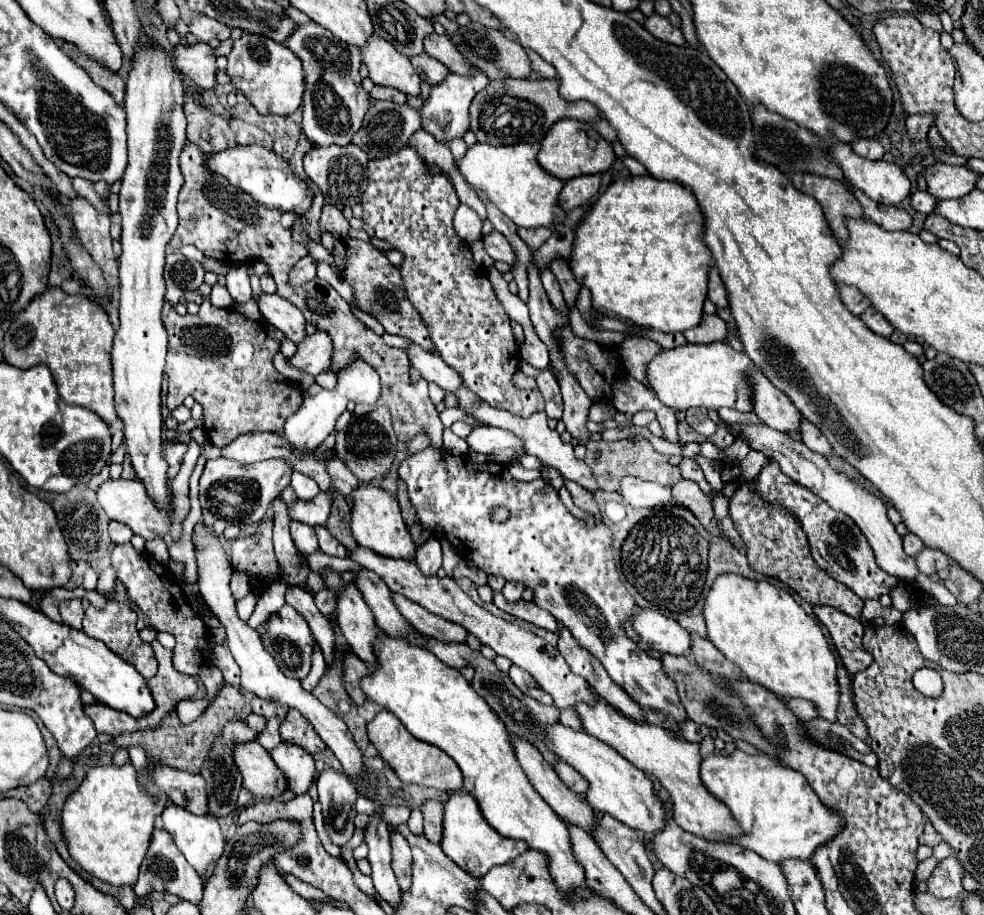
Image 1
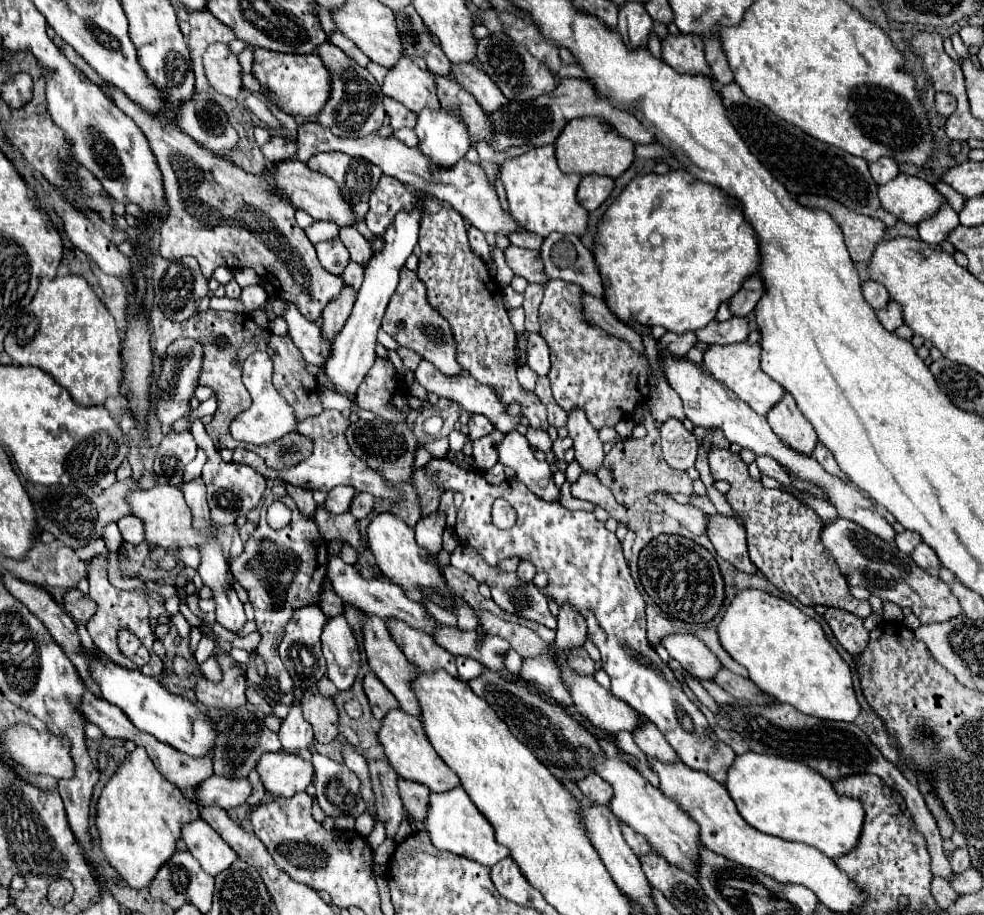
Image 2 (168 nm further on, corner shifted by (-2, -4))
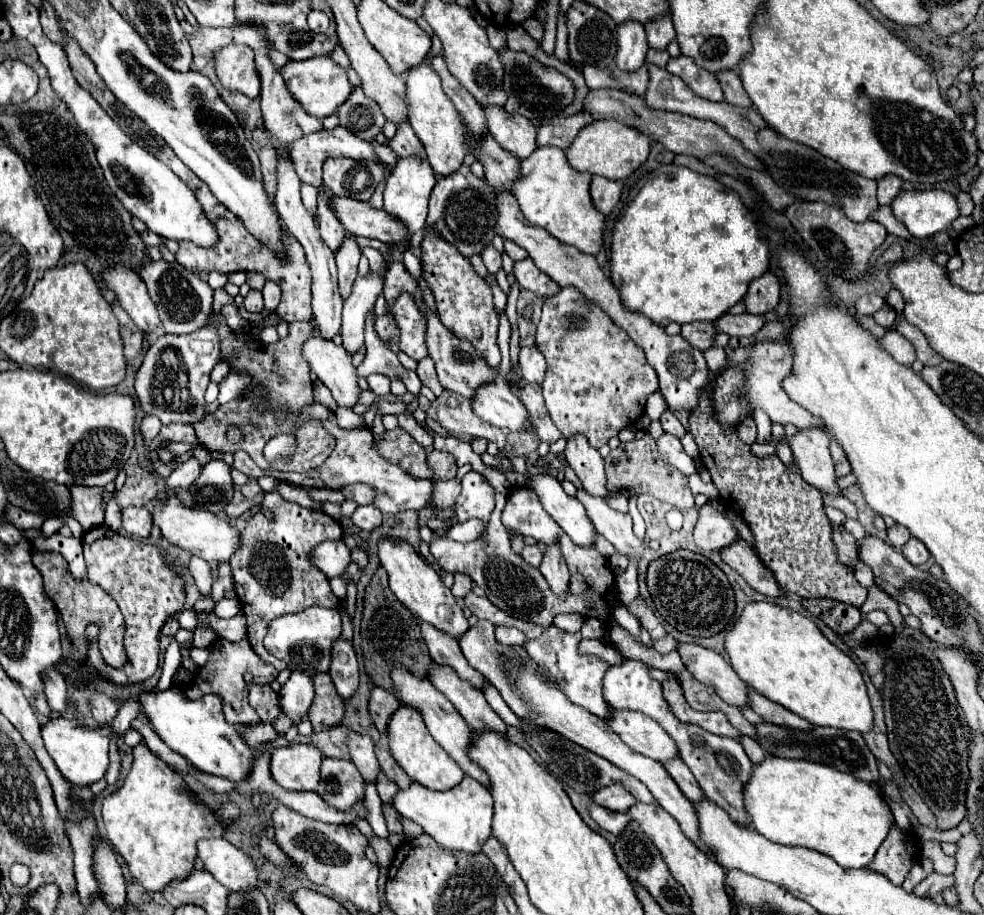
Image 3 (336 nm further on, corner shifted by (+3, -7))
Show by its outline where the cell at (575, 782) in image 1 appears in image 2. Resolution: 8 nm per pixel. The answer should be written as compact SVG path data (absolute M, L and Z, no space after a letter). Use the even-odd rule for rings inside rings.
M589 773L585 779L579 779L575 783L581 789L581 793L585 797L589 797L593 803L597 803L597 805L607 805L609 803L609 799L611 799L611 787L599 775Z

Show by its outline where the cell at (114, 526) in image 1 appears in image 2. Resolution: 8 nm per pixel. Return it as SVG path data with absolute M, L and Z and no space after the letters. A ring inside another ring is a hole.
M131 515L123 517L123 519L119 519L117 527L121 531L123 541L133 543L133 545L139 545L143 541L143 523L137 517L131 517Z

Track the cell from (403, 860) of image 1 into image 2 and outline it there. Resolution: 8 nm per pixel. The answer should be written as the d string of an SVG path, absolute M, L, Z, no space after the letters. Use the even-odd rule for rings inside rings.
M369 761L371 763L371 781L373 781L373 789L375 789L375 799L377 799L377 813L379 819L385 825L385 833L387 839L395 841L397 829L403 821L403 801L399 797L399 789L397 789L397 773L395 769L385 763L385 761Z

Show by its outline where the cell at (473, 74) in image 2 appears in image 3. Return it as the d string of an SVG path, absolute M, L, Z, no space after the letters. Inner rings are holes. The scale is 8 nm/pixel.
M484 108L490 120L490 134L494 140L518 160L528 158L536 148L534 124L518 114L508 114L504 108Z

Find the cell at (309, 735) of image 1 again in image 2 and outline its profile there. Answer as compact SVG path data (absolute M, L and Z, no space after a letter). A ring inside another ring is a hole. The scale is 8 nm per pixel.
M315 687L307 689L303 699L301 699L301 709L303 709L303 717L307 719L307 723L311 723L313 733L315 733L315 741L317 743L333 743L337 737L337 709L335 703L331 701L331 697L323 697L317 693Z

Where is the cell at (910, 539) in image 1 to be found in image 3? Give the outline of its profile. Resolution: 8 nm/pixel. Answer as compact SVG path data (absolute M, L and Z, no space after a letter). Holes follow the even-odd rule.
M894 524L894 526L886 528L886 532L888 532L890 544L894 548L902 548L902 544L906 544L906 540L910 540L910 532L904 526L900 526L900 524Z

